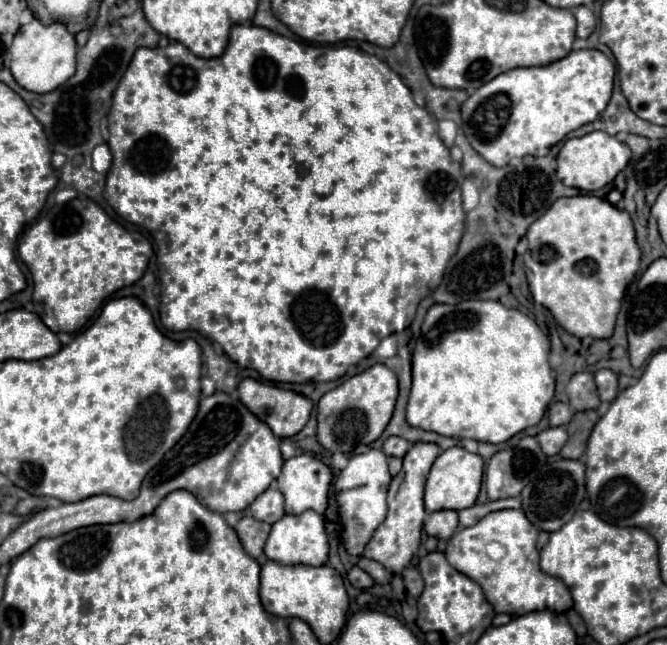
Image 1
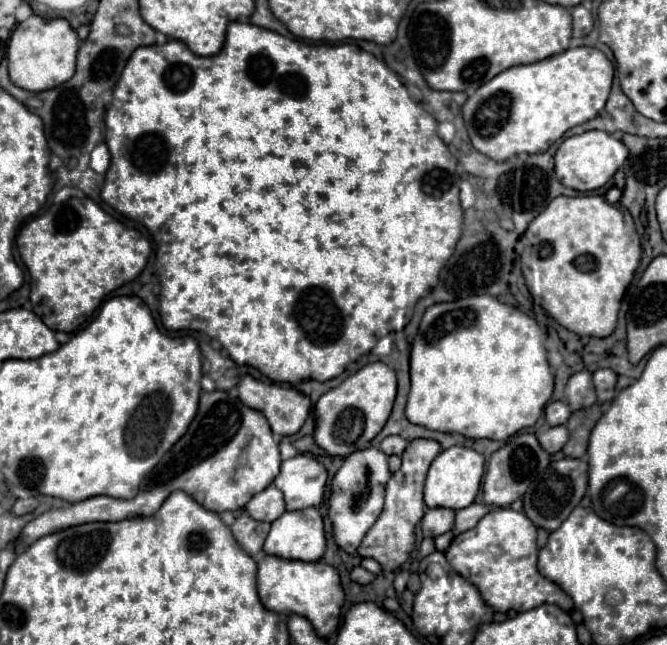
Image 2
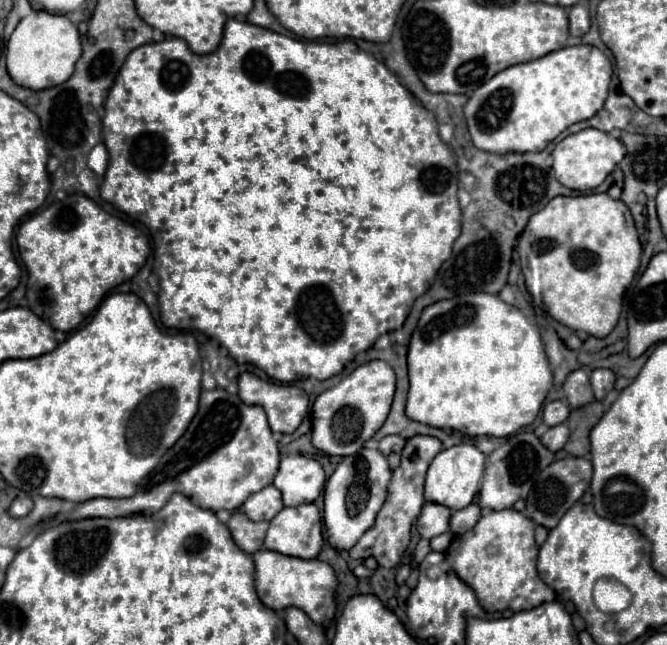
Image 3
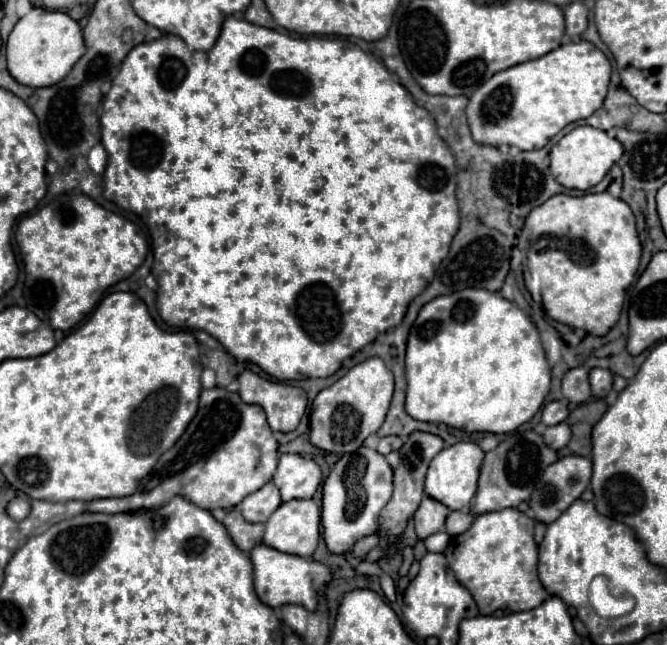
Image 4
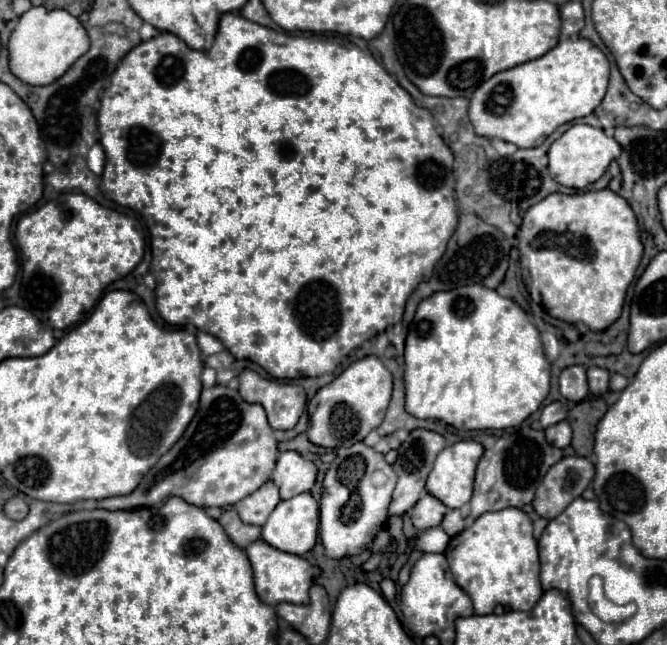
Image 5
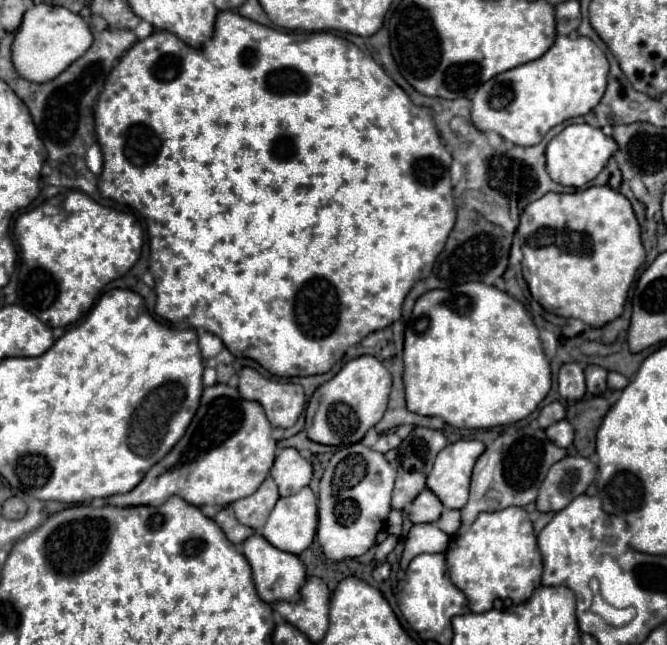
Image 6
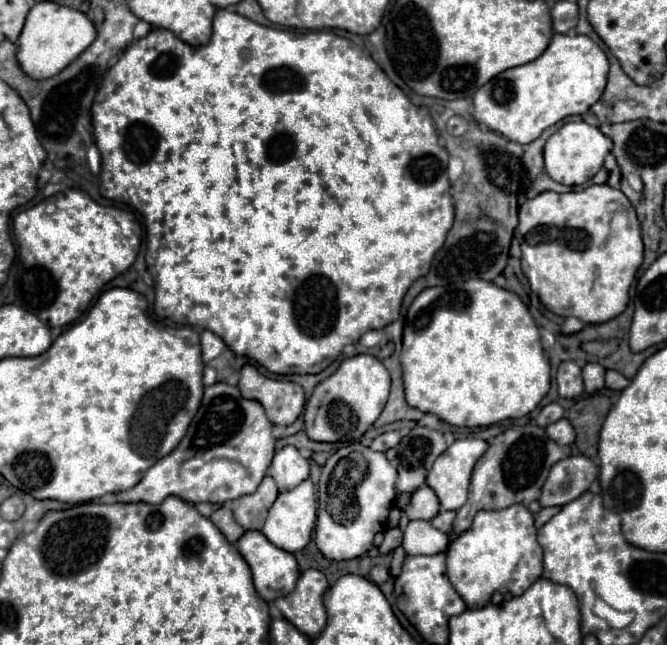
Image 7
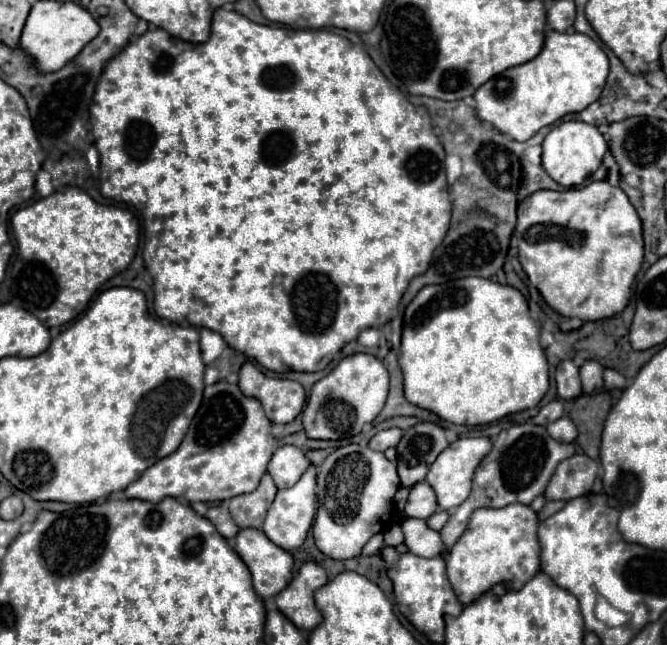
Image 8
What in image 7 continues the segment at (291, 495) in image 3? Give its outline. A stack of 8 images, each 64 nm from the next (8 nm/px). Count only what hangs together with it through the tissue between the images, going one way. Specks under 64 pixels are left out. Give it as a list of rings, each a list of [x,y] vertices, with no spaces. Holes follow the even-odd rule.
[[[286,446],[276,452],[268,474],[276,480],[278,492],[288,492],[310,476],[310,462],[294,446]]]

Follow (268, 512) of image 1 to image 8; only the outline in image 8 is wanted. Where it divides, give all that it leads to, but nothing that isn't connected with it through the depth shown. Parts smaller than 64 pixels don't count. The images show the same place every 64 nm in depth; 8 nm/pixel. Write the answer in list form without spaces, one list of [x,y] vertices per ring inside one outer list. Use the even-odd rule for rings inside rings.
[[[262,476],[260,486],[256,488],[256,492],[252,494],[242,494],[236,496],[234,500],[230,500],[230,514],[232,520],[240,526],[240,528],[256,528],[260,530],[264,524],[264,516],[276,496],[278,488],[272,480],[272,476]]]

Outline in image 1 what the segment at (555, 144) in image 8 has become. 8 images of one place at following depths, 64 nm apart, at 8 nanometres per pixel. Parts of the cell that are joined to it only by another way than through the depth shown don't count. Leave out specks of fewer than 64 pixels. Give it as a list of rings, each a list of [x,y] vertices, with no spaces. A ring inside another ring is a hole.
[[[590,132],[582,138],[570,138],[564,142],[562,150],[558,152],[558,176],[564,180],[566,186],[584,190],[584,192],[594,192],[610,184],[618,172],[622,172],[630,160],[630,148],[622,142],[618,142],[614,136],[608,136],[606,132]]]

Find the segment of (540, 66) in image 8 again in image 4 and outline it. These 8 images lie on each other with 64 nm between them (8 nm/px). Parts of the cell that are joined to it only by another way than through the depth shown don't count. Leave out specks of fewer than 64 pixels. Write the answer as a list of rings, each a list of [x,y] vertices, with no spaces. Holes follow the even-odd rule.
[[[570,42],[570,44],[562,44],[560,48],[536,58],[536,60],[528,60],[522,64],[516,64],[508,70],[496,72],[488,82],[484,82],[468,100],[466,106],[466,118],[468,118],[468,126],[472,132],[472,138],[476,144],[482,146],[516,146],[520,150],[538,150],[544,148],[546,142],[556,136],[564,126],[588,118],[592,116],[606,98],[608,92],[608,82],[610,82],[610,72],[612,66],[606,58],[606,54],[596,48],[590,42]]]

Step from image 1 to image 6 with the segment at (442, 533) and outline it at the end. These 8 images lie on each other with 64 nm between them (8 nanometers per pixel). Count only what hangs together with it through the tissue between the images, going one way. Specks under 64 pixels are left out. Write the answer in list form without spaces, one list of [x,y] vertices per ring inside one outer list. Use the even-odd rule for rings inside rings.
[[[422,490],[420,496],[414,500],[414,504],[410,504],[408,516],[412,524],[432,524],[432,522],[438,522],[438,518],[442,516],[442,510],[444,506],[440,504],[440,500],[432,496],[432,492]]]

